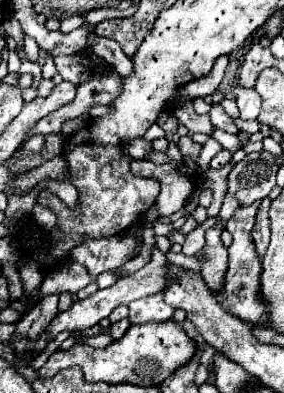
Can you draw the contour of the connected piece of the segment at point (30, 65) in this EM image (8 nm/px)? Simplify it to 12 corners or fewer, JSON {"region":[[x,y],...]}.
{"region":[[24,61],[18,73],[27,72],[33,76],[32,87],[36,90],[43,80],[42,67],[38,63]]}

